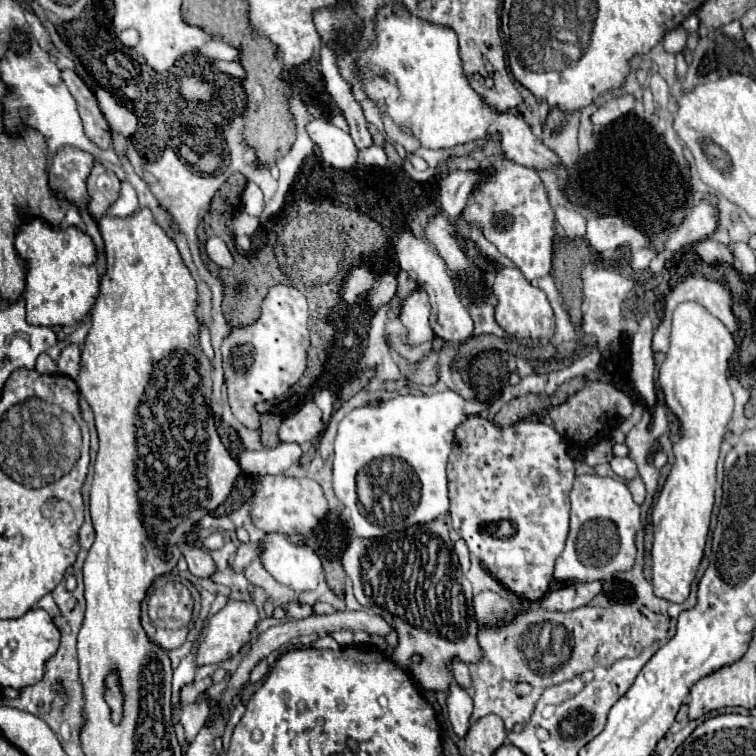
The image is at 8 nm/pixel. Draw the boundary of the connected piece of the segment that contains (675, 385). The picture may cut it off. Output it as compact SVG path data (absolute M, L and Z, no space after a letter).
M695 302L681 304L673 314L673 332L667 360L659 368L659 386L667 406L681 422L681 440L673 446L675 464L653 506L653 588L659 598L685 602L707 544L711 510L715 504L715 468L719 446L733 412L733 394L727 382L729 358L735 340L729 330Z

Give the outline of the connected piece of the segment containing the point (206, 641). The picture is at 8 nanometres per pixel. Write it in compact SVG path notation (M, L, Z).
M229 600L227 606L221 612L217 612L215 616L209 618L209 626L197 638L197 644L199 644L197 664L199 666L203 666L203 664L219 664L223 660L229 660L229 658L237 656L237 652L245 644L249 644L257 622L259 622L259 610L257 610L257 606L253 602Z

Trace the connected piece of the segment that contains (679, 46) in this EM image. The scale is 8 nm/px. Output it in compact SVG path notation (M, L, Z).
M683 26L671 30L671 32L665 36L665 40L663 40L665 50L667 50L667 52L673 52L673 54L679 54L679 52L685 48L687 36L689 36L689 32L687 32Z

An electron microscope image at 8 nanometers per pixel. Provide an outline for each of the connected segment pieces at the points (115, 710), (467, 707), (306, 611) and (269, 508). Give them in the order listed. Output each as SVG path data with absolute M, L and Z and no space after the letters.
M111 670L105 678L105 694L103 694L107 706L111 708L111 720L113 724L121 724L123 720L123 688L119 682L119 674Z
M457 682L451 684L447 694L447 708L449 708L449 720L459 738L467 736L467 728L471 728L471 712L473 712L473 698L465 688L461 688Z
M298 600L292 601L288 604L288 616L300 620L307 618L314 613L312 606L302 603Z
M265 476L263 486L253 502L251 518L263 532L287 532L307 536L317 522L327 514L327 500L317 482L309 478L287 478L287 476Z

